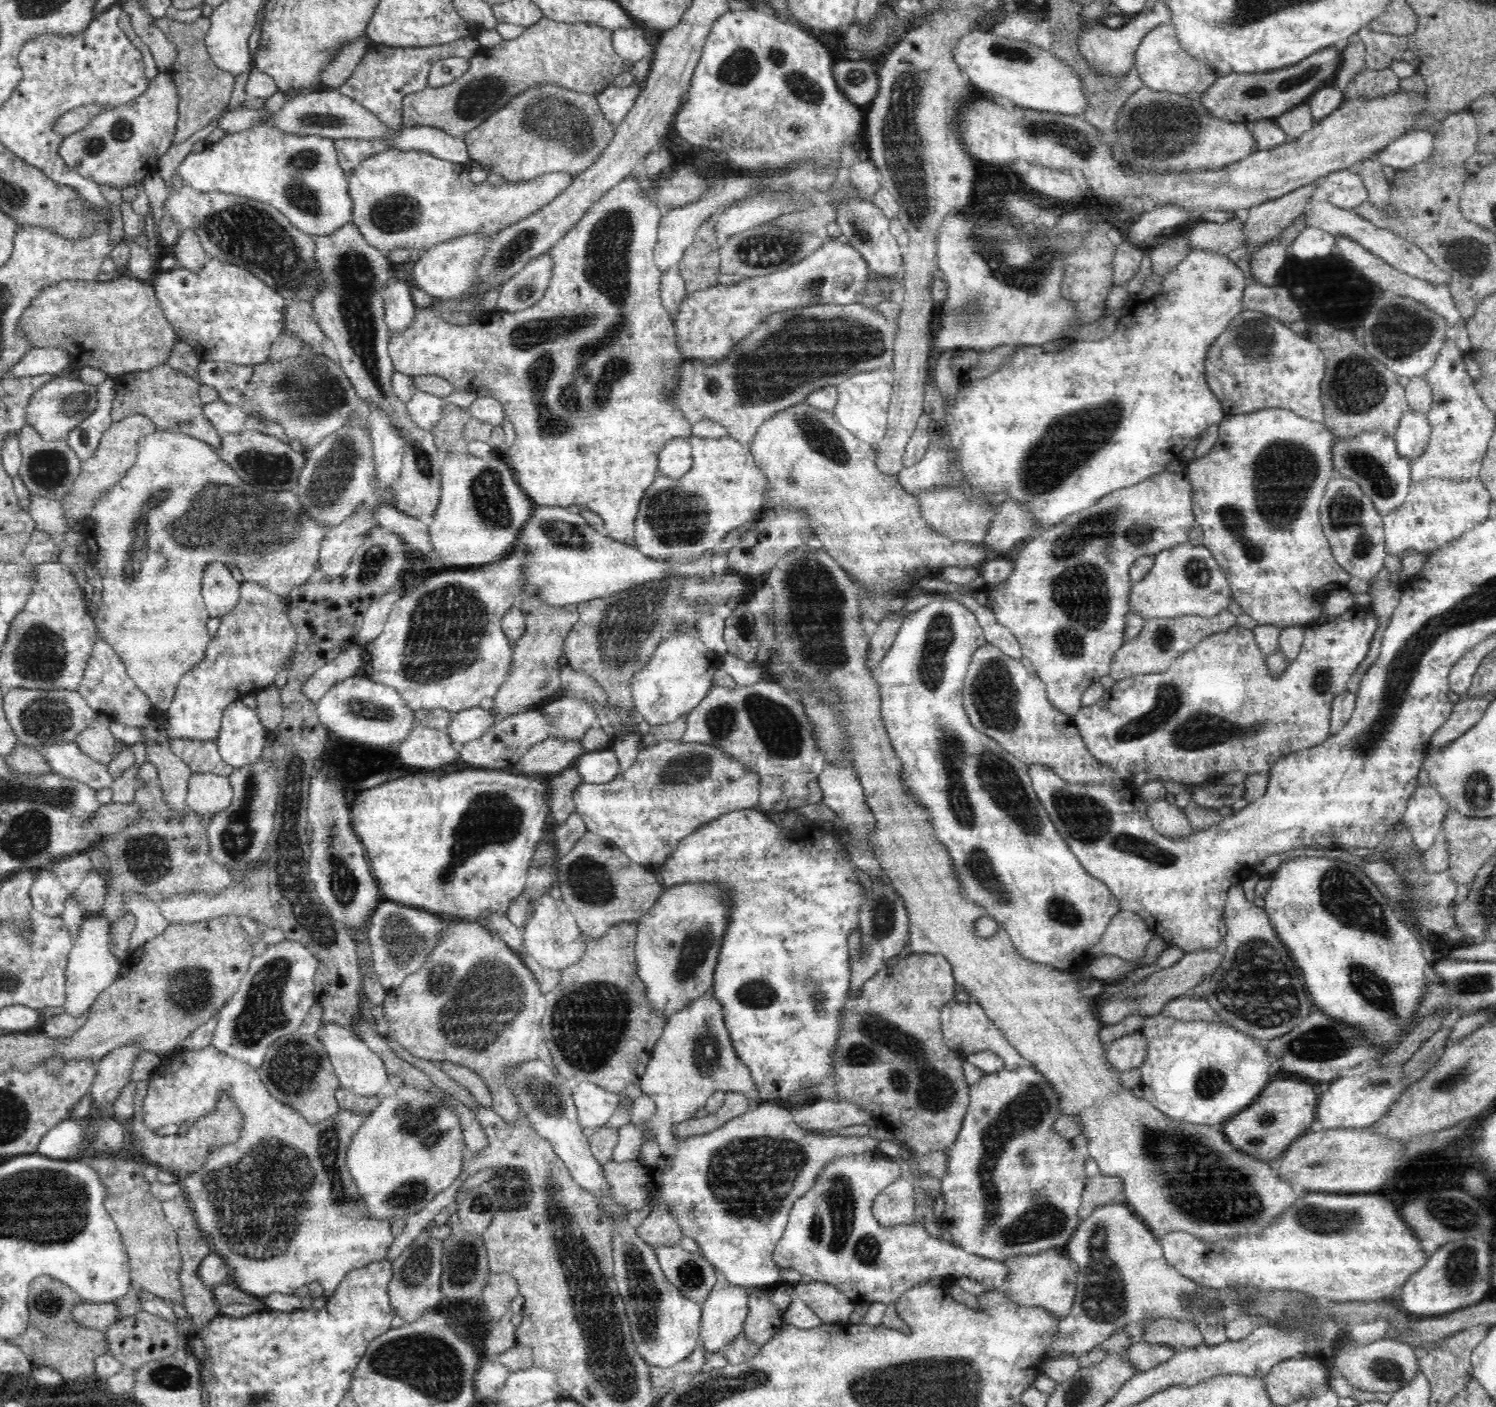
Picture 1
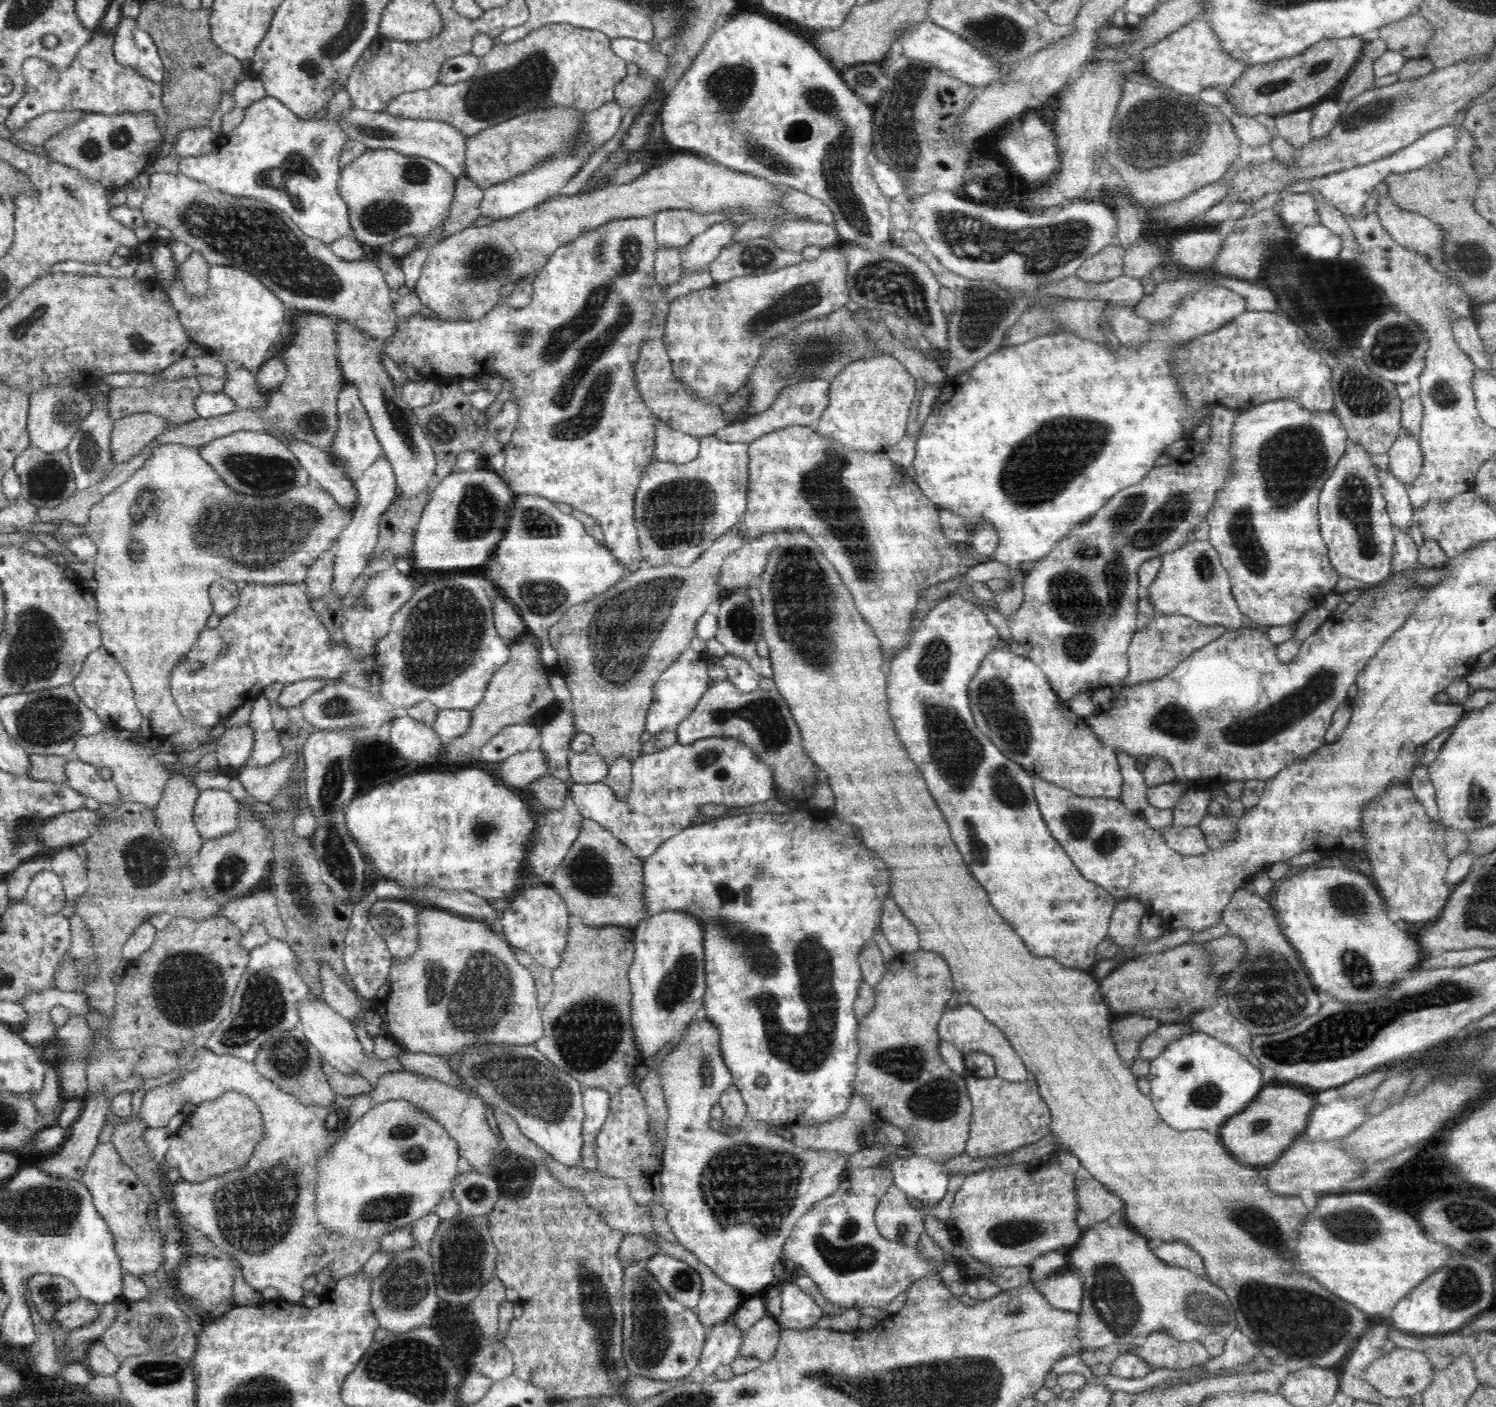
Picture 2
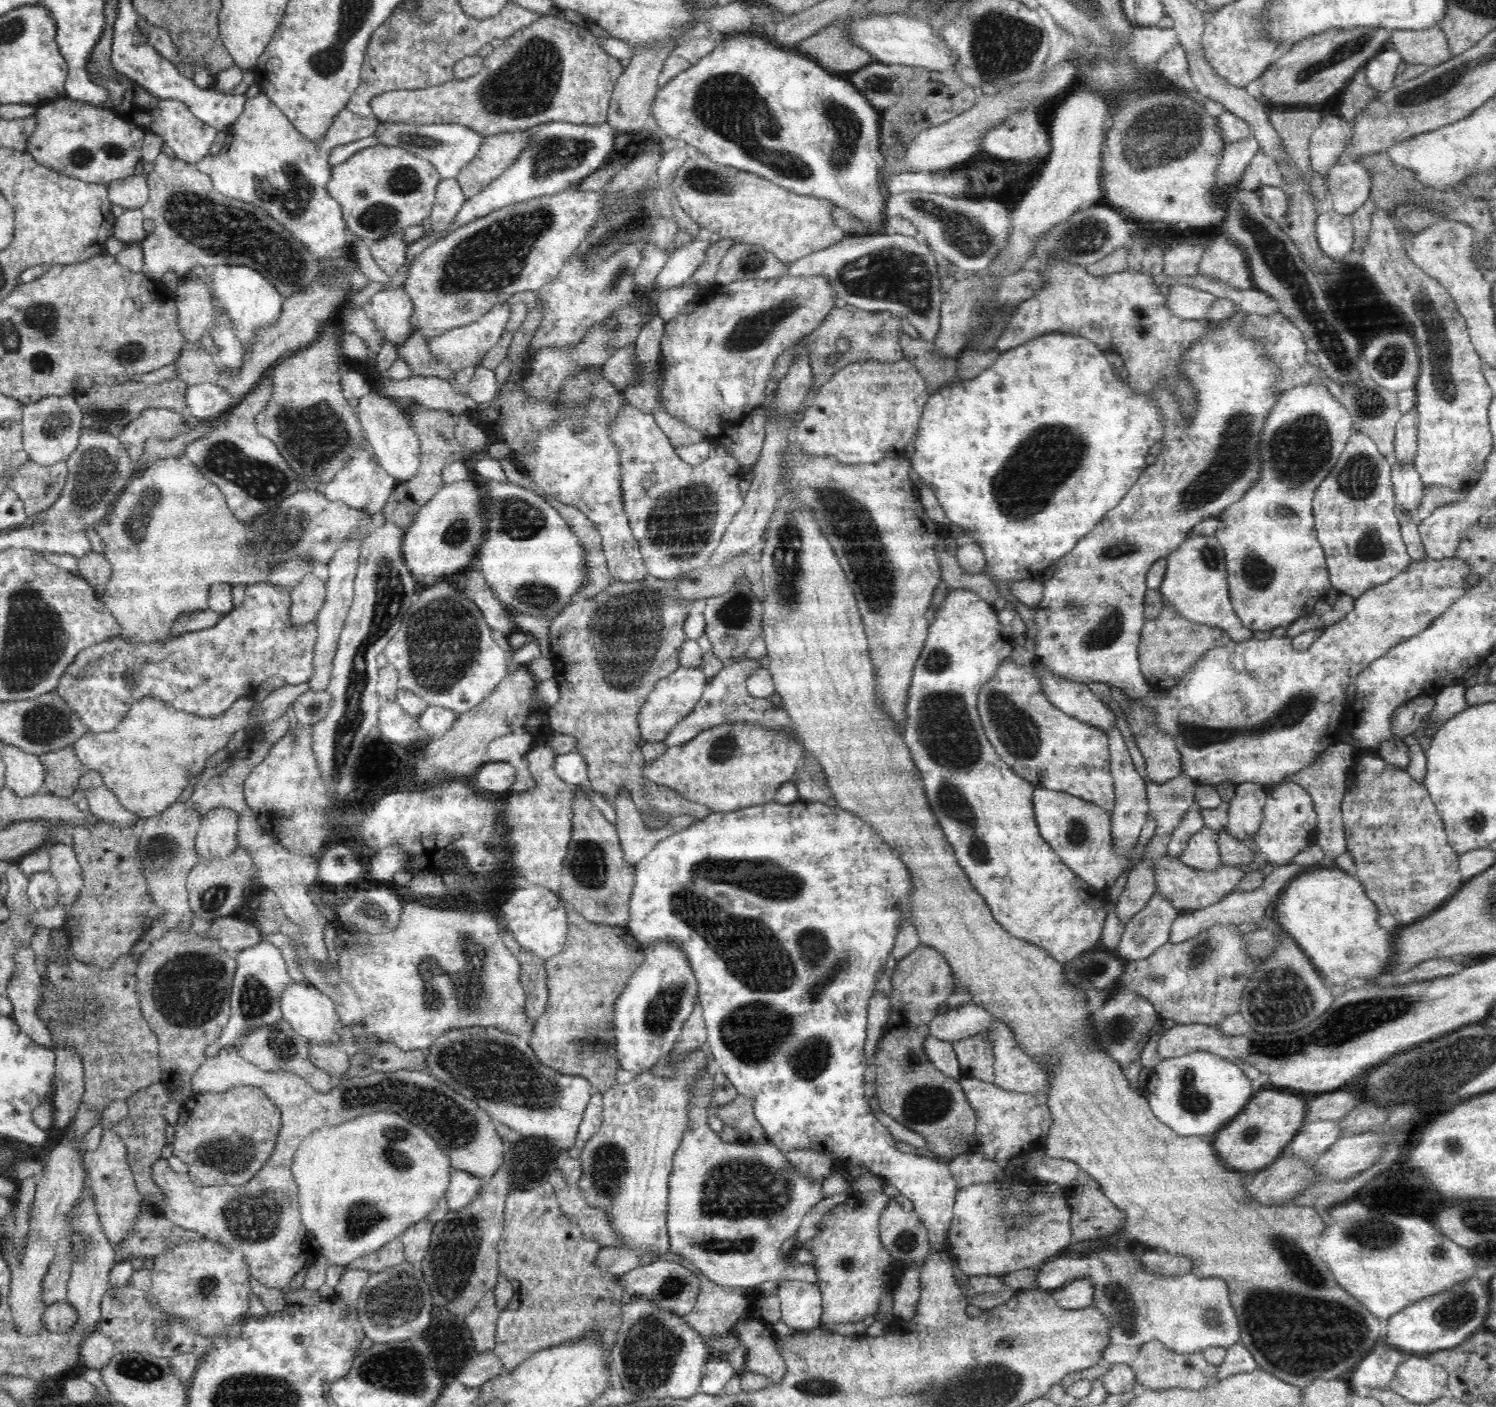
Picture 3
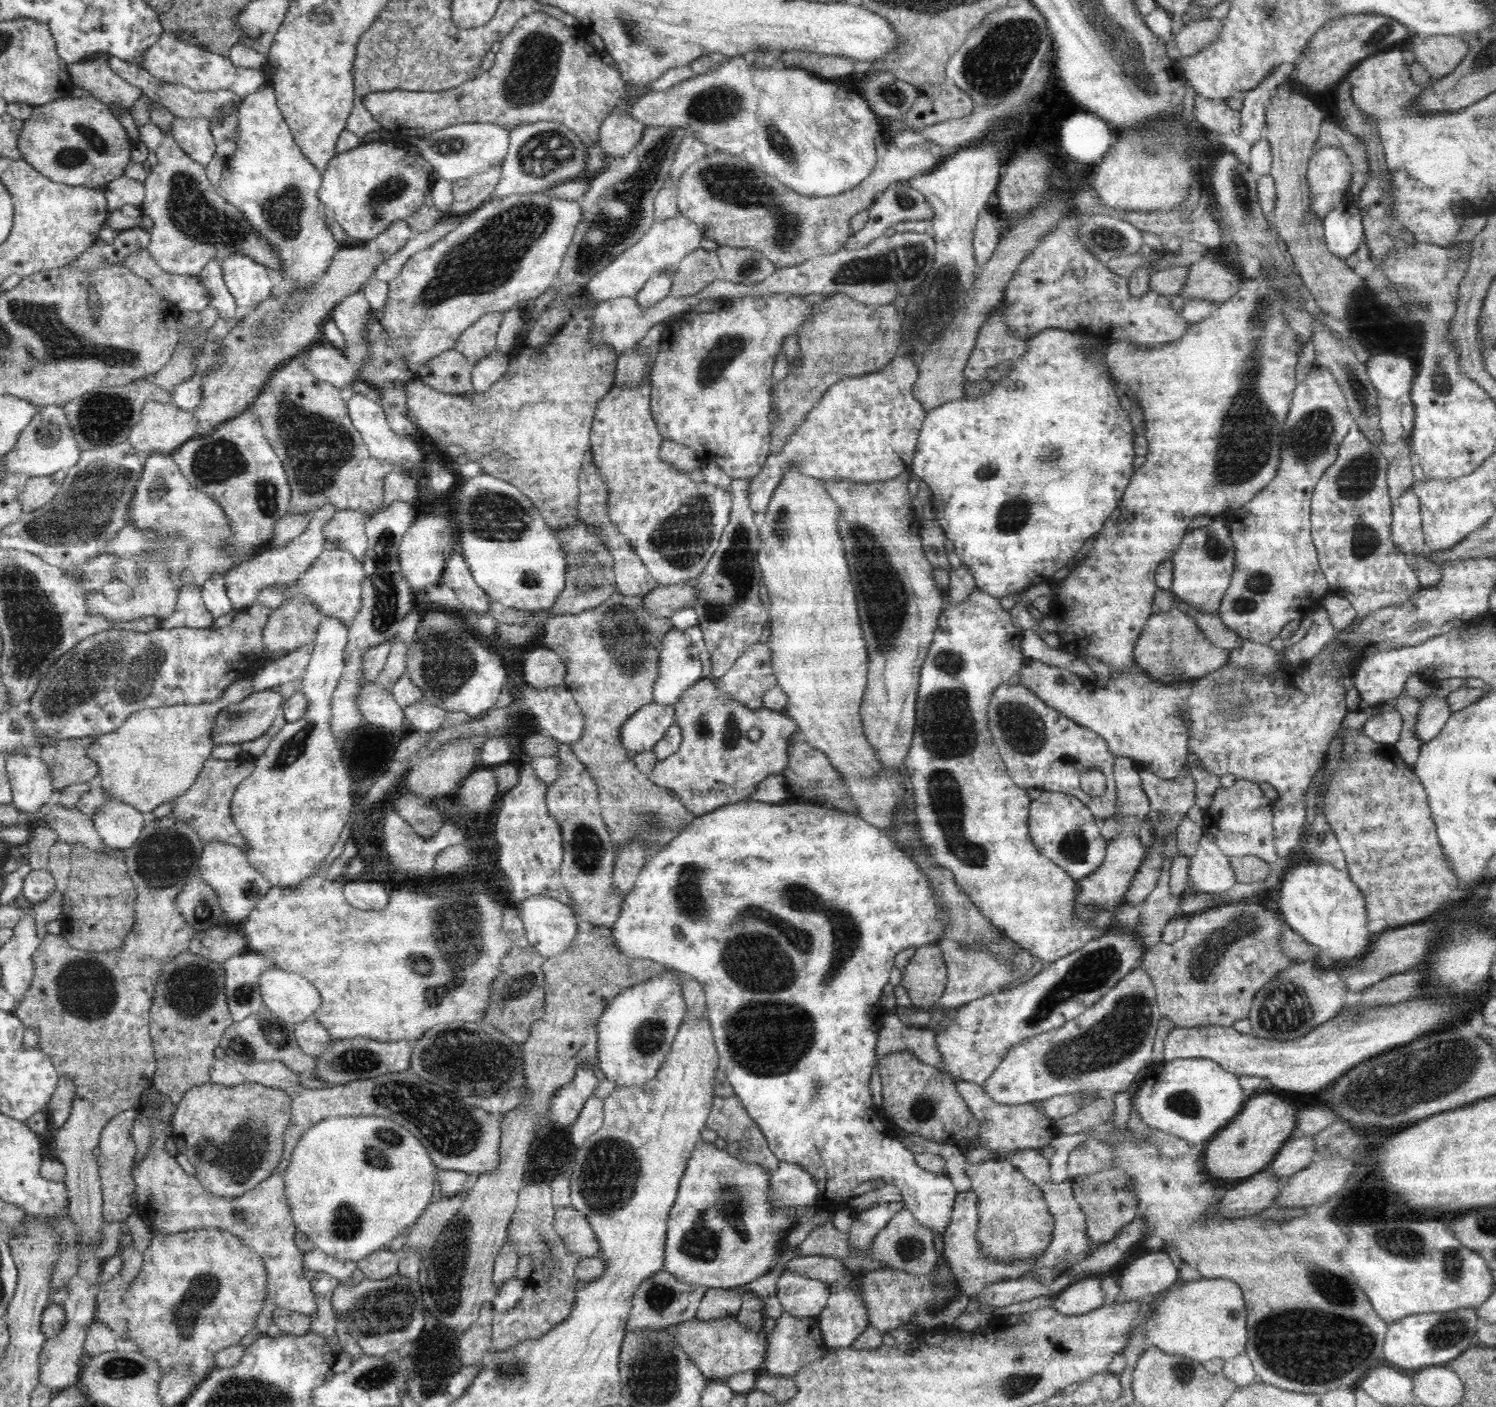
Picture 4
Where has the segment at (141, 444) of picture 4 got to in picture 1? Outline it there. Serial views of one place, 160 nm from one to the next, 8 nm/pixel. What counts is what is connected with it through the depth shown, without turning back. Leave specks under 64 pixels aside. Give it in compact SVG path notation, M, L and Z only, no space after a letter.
M139 414L127 416L110 425L110 428L104 432L104 436L100 440L100 446L98 446L96 454L90 460L81 462L80 474L78 474L72 490L62 500L62 507L64 507L69 527L76 526L80 523L80 520L84 521L95 500L100 498L113 484L116 484L116 481L119 481L125 475L125 472L128 472L129 468L132 468L138 454L138 440L142 436L154 434L156 430L156 425L152 419Z

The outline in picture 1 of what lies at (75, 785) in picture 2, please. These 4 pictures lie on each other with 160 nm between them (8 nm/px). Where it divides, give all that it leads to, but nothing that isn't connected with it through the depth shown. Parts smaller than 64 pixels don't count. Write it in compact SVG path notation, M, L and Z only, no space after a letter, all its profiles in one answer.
M56 742L40 750L50 763L52 772L70 780L87 784L96 791L111 788L115 778L110 776L107 765L86 756L74 742Z

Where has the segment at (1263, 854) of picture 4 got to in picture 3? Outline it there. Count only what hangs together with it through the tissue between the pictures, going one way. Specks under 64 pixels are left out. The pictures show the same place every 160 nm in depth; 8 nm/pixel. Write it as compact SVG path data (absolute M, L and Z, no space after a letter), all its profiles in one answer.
M1242 783L1235 787L1234 798L1227 810L1228 822L1225 831L1236 840L1253 840L1262 824L1267 786L1256 783Z

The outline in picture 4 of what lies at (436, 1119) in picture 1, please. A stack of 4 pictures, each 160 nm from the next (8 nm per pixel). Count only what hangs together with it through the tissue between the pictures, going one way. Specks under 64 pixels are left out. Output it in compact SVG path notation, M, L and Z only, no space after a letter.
M383 1116L330 1117L316 1123L298 1140L285 1172L285 1195L297 1230L312 1240L314 1249L357 1263L386 1247L424 1212L439 1170L426 1147L393 1120Z

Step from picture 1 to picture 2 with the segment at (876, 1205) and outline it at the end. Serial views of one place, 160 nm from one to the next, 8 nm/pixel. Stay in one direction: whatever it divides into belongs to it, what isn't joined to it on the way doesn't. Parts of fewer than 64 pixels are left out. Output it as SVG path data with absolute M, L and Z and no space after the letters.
M894 1184L878 1202L874 1220L886 1240L906 1246L917 1246L920 1234L925 1232L922 1211L910 1205L907 1194Z

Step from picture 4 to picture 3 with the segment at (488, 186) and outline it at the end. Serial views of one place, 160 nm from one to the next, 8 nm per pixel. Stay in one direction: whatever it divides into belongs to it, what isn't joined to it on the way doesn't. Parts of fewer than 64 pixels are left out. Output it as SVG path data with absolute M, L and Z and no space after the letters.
M512 130L486 136L476 158L466 168L462 168L456 177L467 200L499 178L523 148L529 145L530 139L527 130Z

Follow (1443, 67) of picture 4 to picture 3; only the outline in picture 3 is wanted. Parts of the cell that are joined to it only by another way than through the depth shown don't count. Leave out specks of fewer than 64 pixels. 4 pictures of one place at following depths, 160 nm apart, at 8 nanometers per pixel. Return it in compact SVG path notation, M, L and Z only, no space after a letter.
M1438 26L1426 30L1396 30L1390 36L1389 47L1400 52L1407 65L1438 67L1453 58L1446 33Z

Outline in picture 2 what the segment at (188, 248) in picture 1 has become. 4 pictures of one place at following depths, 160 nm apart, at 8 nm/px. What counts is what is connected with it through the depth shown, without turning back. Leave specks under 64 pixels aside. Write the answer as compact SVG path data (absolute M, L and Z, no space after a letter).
M192 250L189 257L177 265L177 278L181 280L186 294L202 296L206 292L210 266L197 250Z

